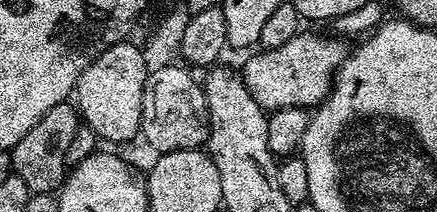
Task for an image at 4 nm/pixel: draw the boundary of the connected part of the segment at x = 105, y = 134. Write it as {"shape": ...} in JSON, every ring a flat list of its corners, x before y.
{"shape":[[121,42,110,46,93,64,86,66,86,70,80,75,80,81,76,83,74,93,83,123,90,130,94,130,94,134,101,141,109,140,112,144,124,144,127,140,140,136,142,98,149,70,141,45,128,43]]}

